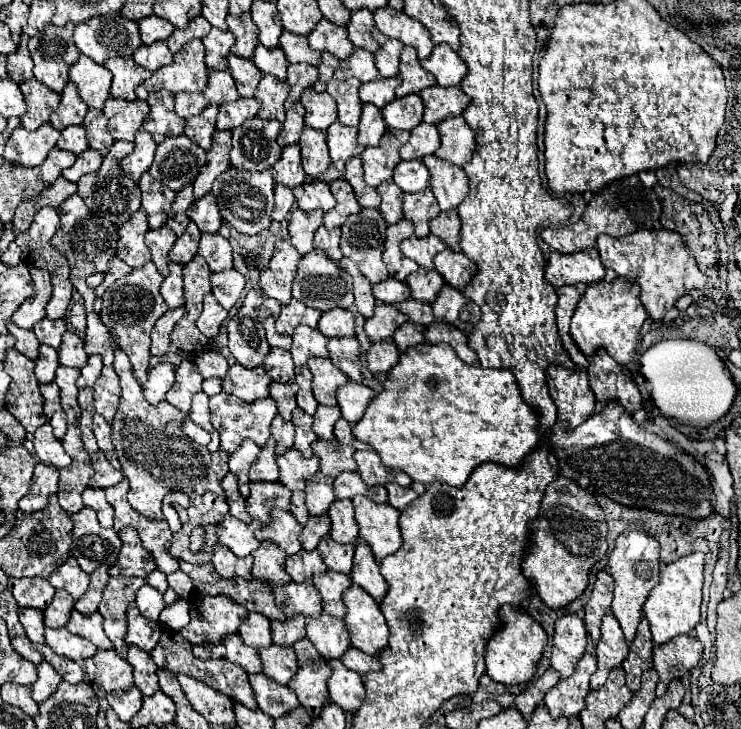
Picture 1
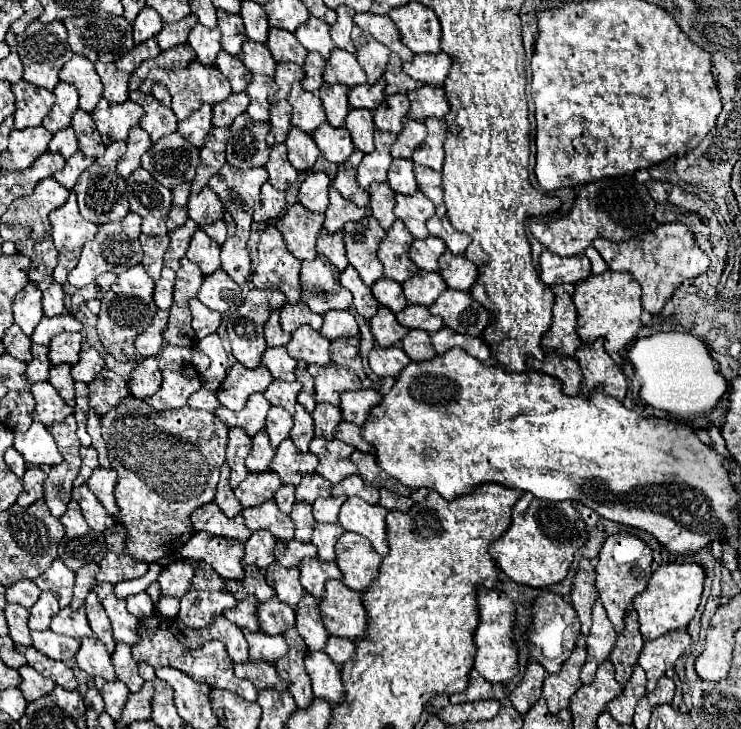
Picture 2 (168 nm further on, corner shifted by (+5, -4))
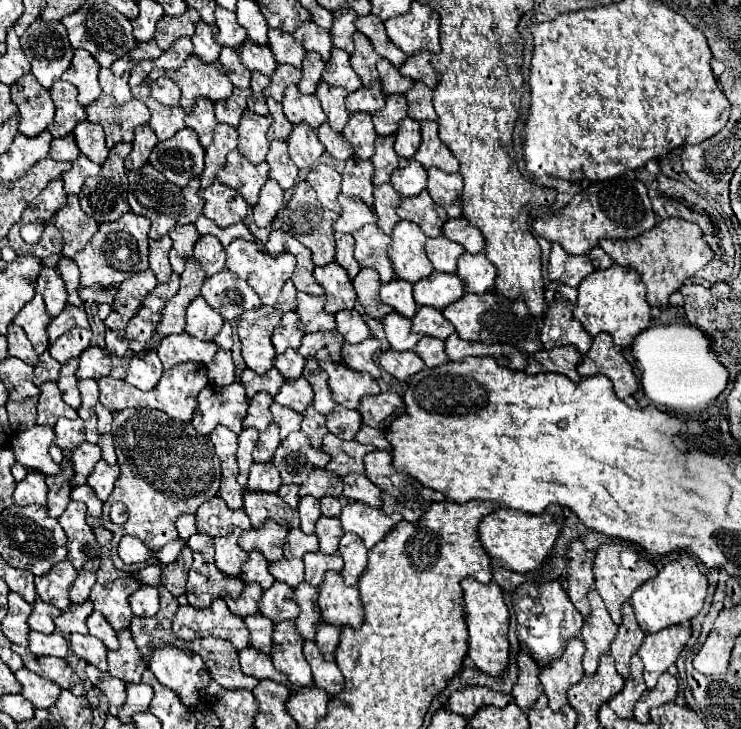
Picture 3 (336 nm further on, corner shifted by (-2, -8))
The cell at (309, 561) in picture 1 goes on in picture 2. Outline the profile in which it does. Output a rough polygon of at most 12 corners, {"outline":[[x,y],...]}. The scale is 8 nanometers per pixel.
{"outline":[[311,542],[275,544],[281,566],[299,566],[305,556],[317,556]]}

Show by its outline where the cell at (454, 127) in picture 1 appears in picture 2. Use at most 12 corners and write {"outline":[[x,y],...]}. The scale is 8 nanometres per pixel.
{"outline":[[425,118],[427,136],[413,162],[443,168],[443,142],[449,130],[441,118]]}

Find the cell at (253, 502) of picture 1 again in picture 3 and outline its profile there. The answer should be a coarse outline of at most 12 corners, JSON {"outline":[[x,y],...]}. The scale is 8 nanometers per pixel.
{"outline":[[252,464],[248,492],[276,492],[280,474],[272,464]]}

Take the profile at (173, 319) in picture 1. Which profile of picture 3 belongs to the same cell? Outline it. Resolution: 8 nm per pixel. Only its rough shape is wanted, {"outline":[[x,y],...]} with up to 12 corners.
{"outline":[[150,308],[128,322],[126,340],[140,354],[152,346],[160,314]]}

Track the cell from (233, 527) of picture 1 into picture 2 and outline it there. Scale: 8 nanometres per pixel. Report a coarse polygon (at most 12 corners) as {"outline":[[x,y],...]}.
{"outline":[[215,502],[191,514],[195,532],[207,530],[245,542],[251,536],[239,514],[227,518]]}

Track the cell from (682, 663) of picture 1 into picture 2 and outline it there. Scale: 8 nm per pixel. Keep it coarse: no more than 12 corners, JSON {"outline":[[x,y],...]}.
{"outline":[[687,630],[647,640],[639,664],[647,690],[673,668],[691,644]]}

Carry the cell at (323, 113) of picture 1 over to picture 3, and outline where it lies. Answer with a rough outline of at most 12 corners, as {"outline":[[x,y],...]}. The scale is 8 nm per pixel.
{"outline":[[296,86],[284,92],[284,114],[314,130],[326,122],[320,100]]}

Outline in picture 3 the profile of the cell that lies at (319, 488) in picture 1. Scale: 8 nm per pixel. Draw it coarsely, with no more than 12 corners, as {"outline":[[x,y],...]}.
{"outline":[[324,468],[308,474],[300,496],[340,496],[342,482]]}

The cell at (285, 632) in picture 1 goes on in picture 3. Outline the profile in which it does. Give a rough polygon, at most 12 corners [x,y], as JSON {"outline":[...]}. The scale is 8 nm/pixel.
{"outline":[[274,582],[258,604],[274,624],[296,620],[296,604],[288,584]]}

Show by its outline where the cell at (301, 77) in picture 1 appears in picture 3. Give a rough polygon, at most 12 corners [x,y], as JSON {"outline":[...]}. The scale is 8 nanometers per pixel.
{"outline":[[278,66],[264,94],[280,102],[290,84],[300,82],[298,68]]}

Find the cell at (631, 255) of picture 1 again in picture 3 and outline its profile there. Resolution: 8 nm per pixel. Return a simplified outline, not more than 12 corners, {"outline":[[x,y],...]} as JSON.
{"outline":[[662,220],[632,240],[600,240],[666,306],[714,258],[702,230]]}

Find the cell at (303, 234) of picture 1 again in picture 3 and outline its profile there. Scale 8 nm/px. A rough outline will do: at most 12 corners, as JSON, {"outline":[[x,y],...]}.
{"outline":[[298,182],[282,210],[282,230],[316,266],[334,262],[336,212]]}

